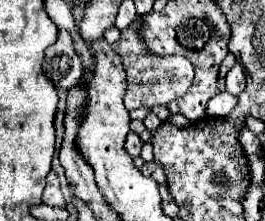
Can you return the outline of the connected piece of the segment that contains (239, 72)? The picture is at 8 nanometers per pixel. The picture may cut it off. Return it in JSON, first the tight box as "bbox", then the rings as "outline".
{"bbox":[225,64,245,96],"outline":[[[235,64],[227,72],[227,76],[225,76],[225,90],[229,94],[235,94],[237,96],[243,88],[245,88],[245,72],[243,72],[243,66],[241,64]]]}

